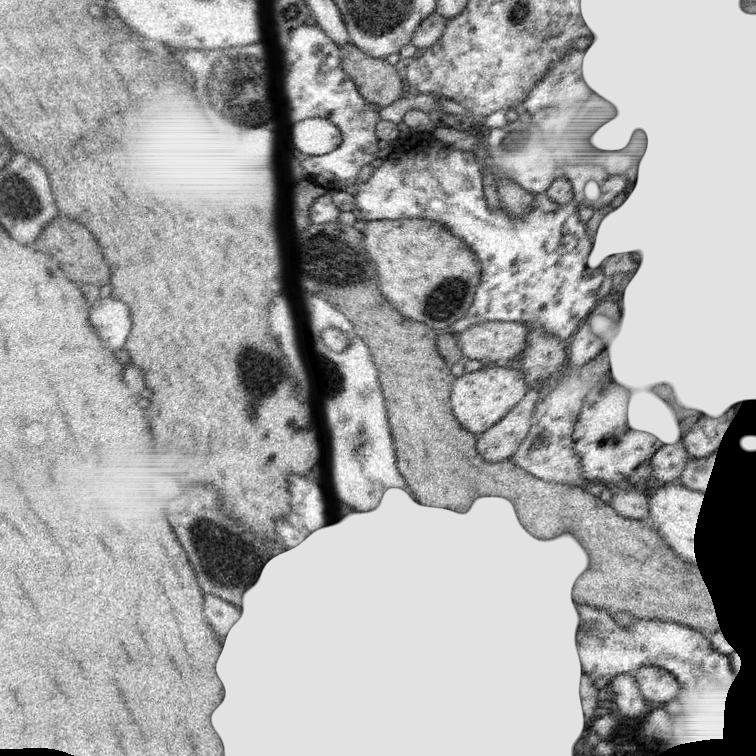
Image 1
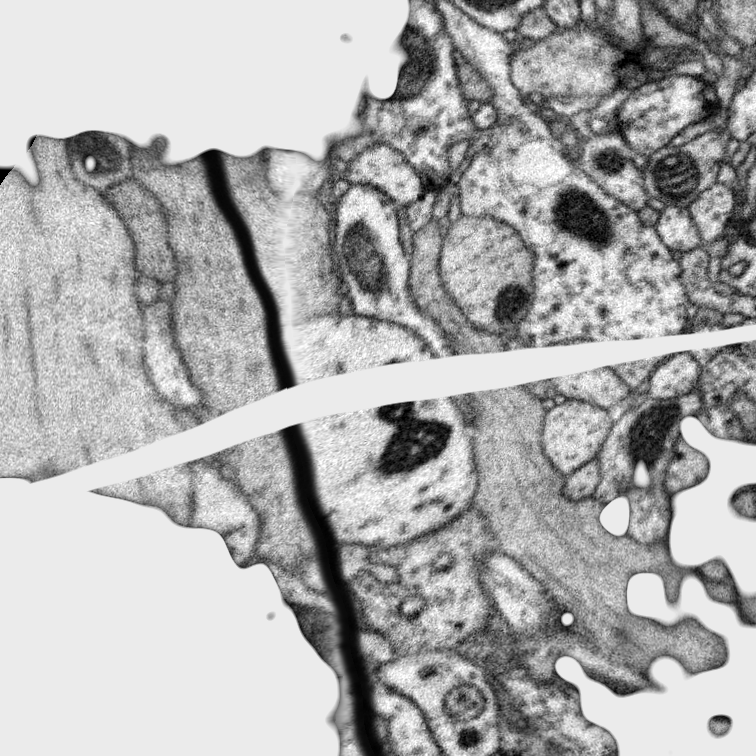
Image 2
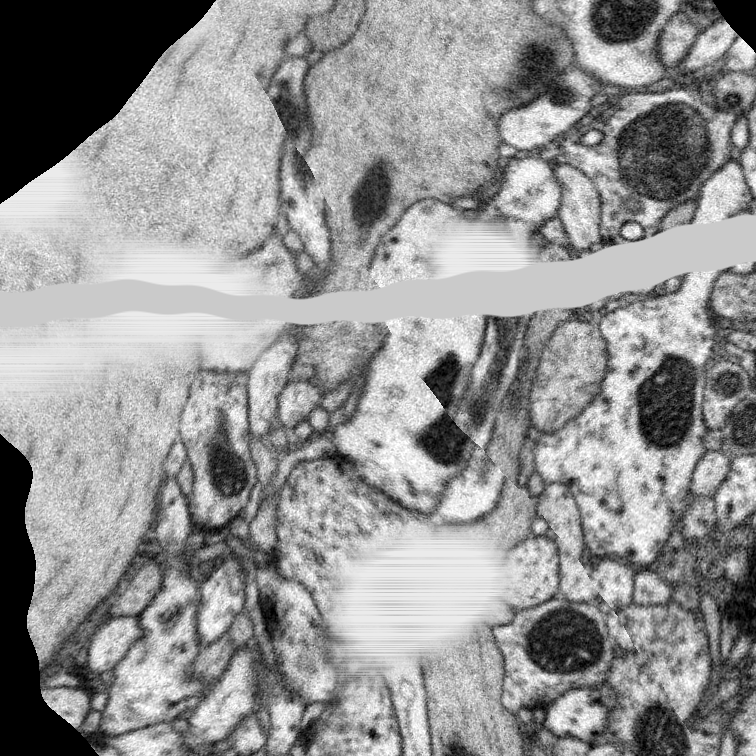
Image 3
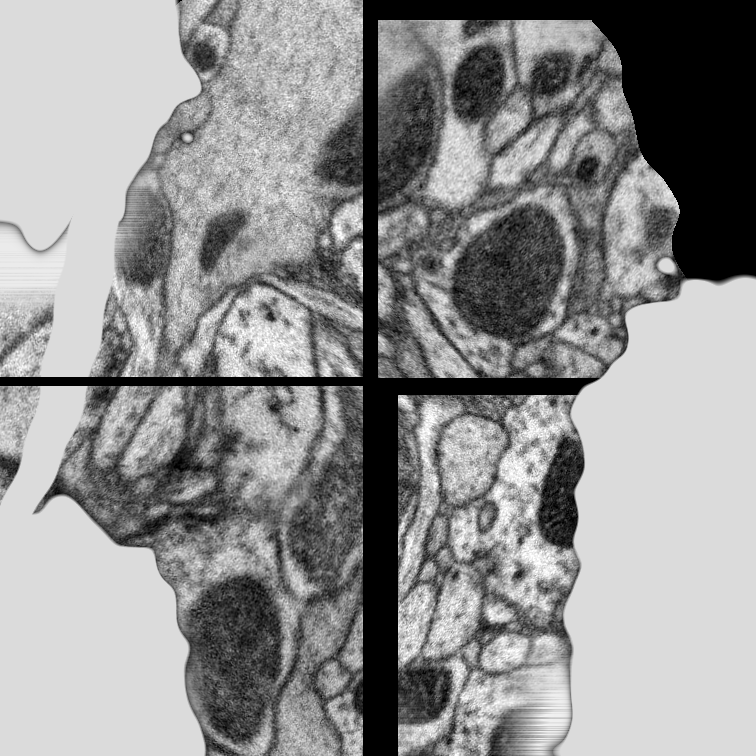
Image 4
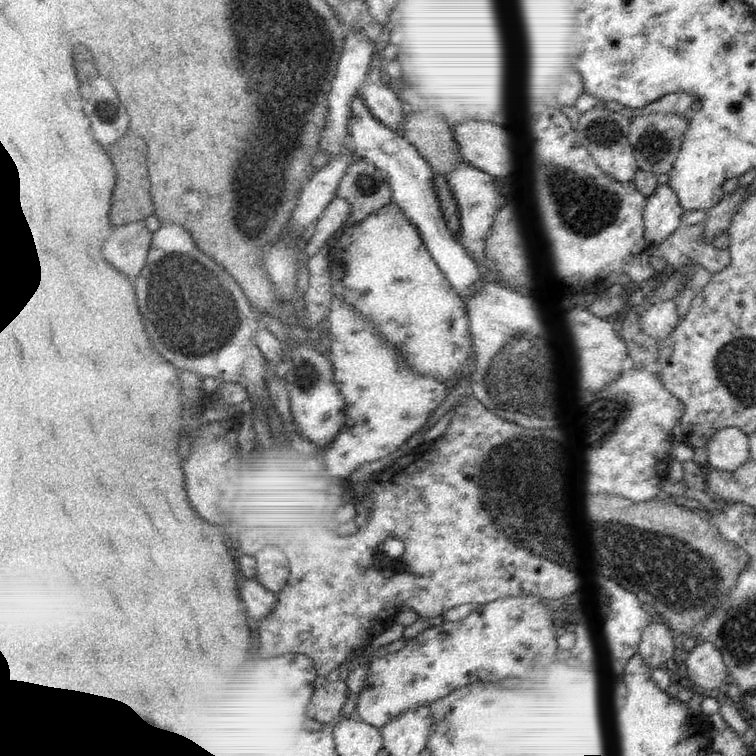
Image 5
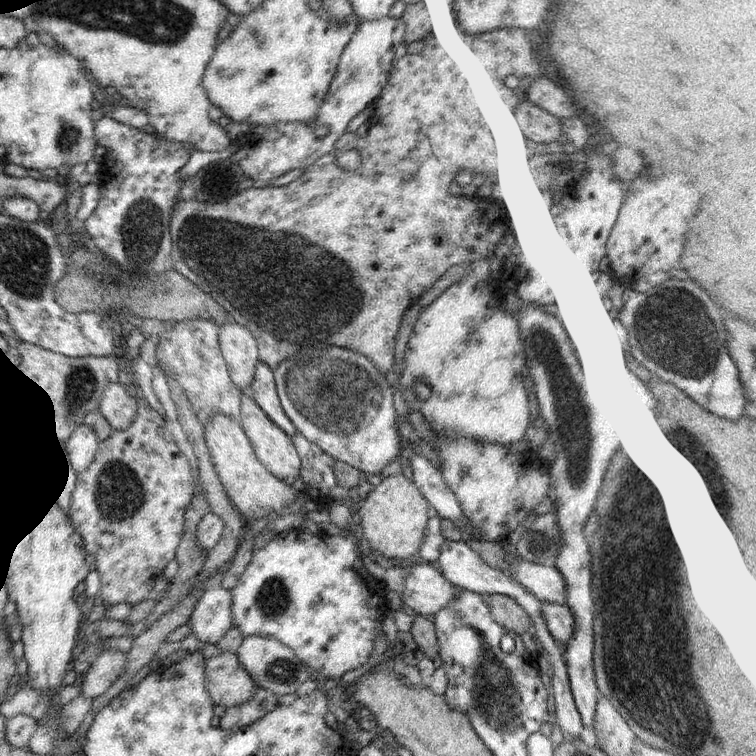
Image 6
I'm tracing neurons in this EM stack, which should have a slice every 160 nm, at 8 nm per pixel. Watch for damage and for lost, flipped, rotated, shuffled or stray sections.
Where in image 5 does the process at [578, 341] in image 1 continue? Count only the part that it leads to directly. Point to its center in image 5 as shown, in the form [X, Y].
[663, 319]

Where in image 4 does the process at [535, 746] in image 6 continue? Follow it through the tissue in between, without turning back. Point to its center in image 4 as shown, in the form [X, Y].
[579, 127]

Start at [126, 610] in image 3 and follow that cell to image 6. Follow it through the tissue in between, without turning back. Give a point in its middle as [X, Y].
[418, 18]

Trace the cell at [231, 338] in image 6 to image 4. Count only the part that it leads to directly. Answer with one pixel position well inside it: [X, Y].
[331, 680]

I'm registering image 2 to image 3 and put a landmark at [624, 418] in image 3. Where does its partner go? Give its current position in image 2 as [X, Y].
[560, 257]

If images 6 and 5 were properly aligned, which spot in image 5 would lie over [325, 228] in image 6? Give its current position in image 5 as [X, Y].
[473, 535]

